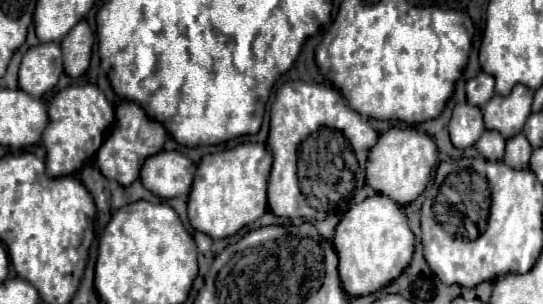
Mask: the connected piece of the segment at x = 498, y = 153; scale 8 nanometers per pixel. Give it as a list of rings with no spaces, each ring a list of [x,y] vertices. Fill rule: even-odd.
[[[485,130],[475,148],[485,160],[501,160],[505,154],[505,138],[501,138],[495,130]]]

